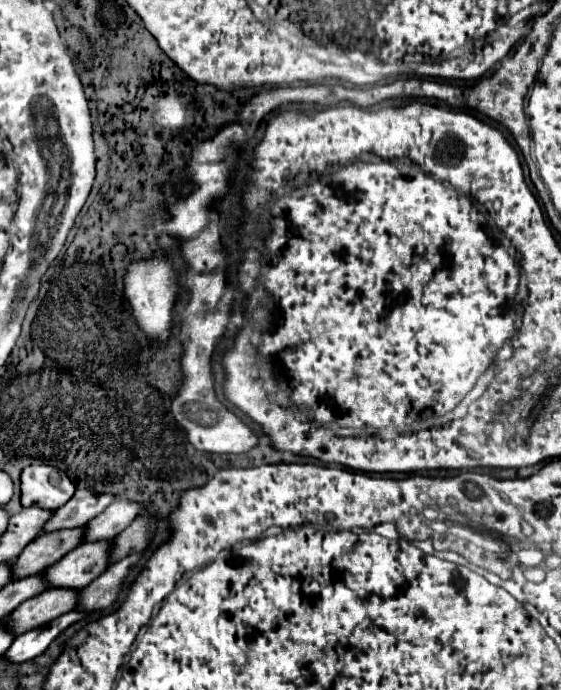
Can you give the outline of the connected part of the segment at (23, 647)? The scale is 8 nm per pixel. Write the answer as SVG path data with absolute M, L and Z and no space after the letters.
M70 611L70 613L64 613L62 617L38 627L38 629L32 629L24 635L18 635L10 649L4 653L4 657L10 661L10 663L24 663L24 661L30 661L38 655L42 655L46 651L46 647L54 641L56 635L60 635L68 625L76 623L76 621L82 621L86 617L86 613L80 613L80 611Z

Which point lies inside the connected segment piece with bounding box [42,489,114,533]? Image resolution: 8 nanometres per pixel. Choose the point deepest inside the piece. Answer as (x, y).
(84, 504)

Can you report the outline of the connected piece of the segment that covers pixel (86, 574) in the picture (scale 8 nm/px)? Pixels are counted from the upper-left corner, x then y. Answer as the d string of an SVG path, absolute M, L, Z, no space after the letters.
M110 541L78 545L60 561L50 565L42 577L50 589L82 589L106 571L110 563Z

